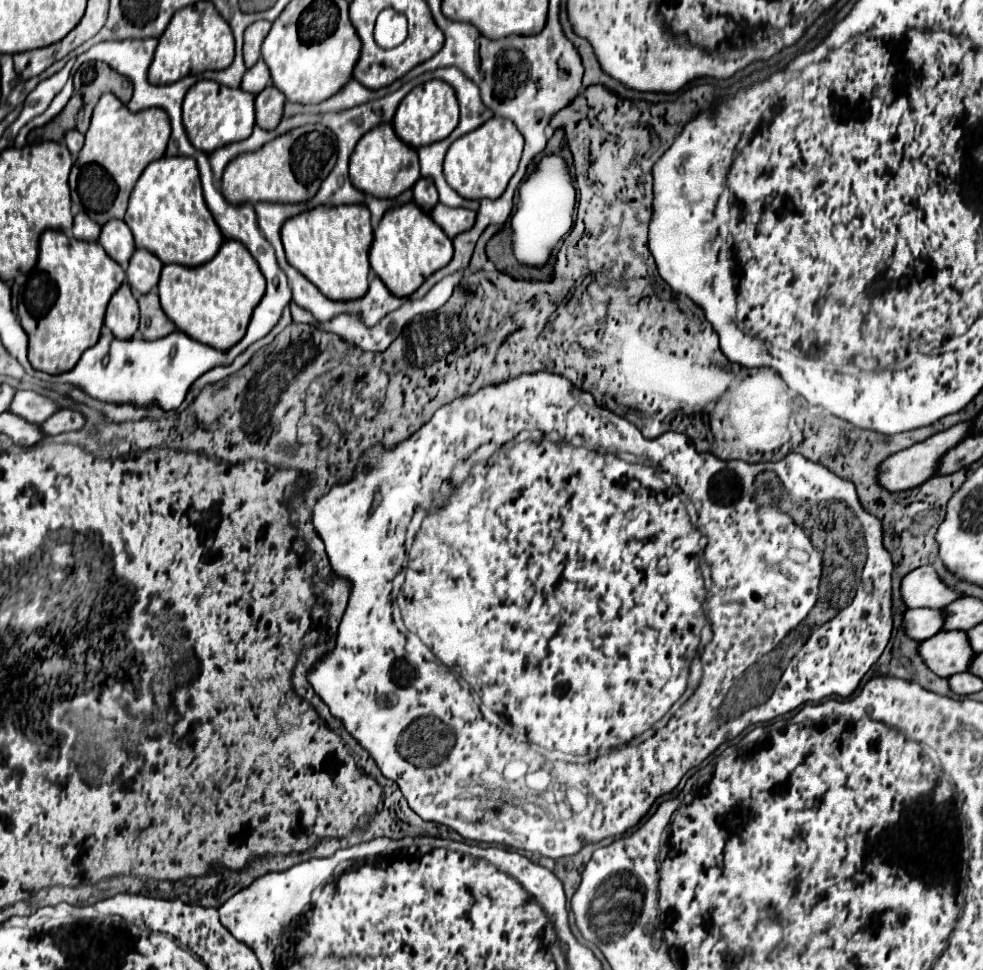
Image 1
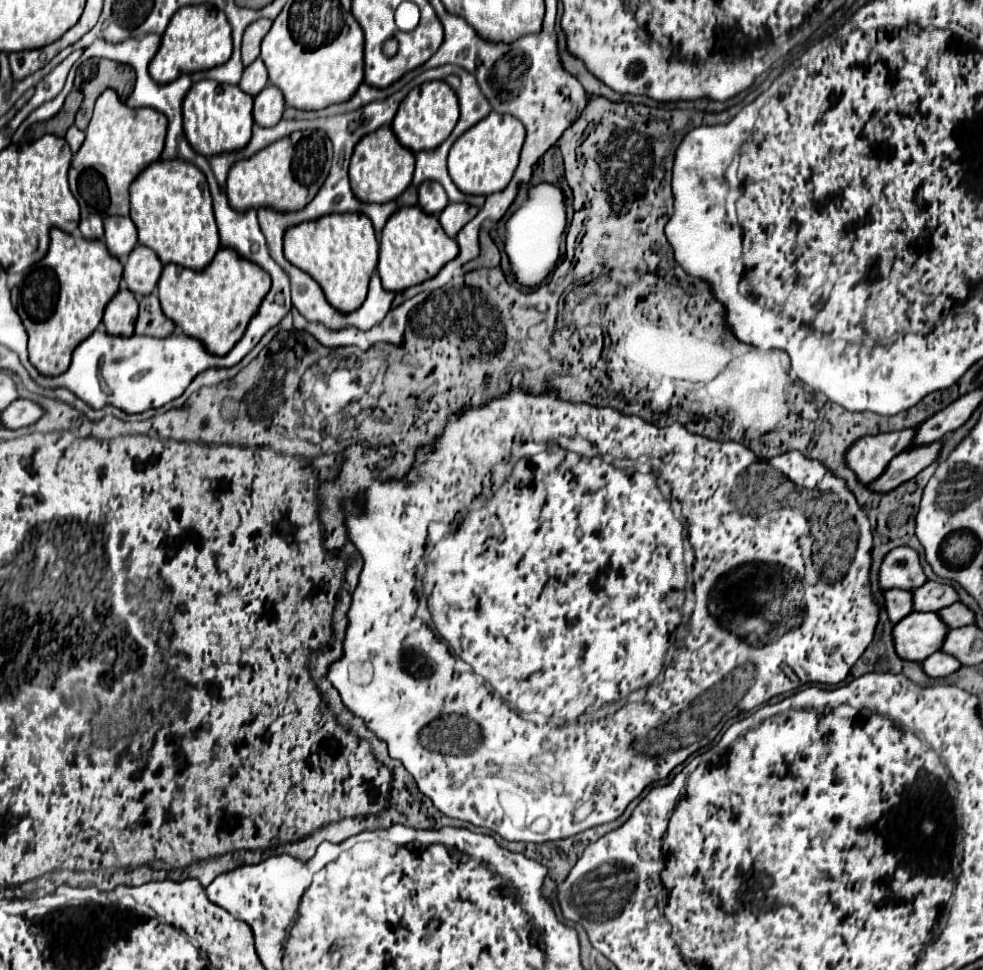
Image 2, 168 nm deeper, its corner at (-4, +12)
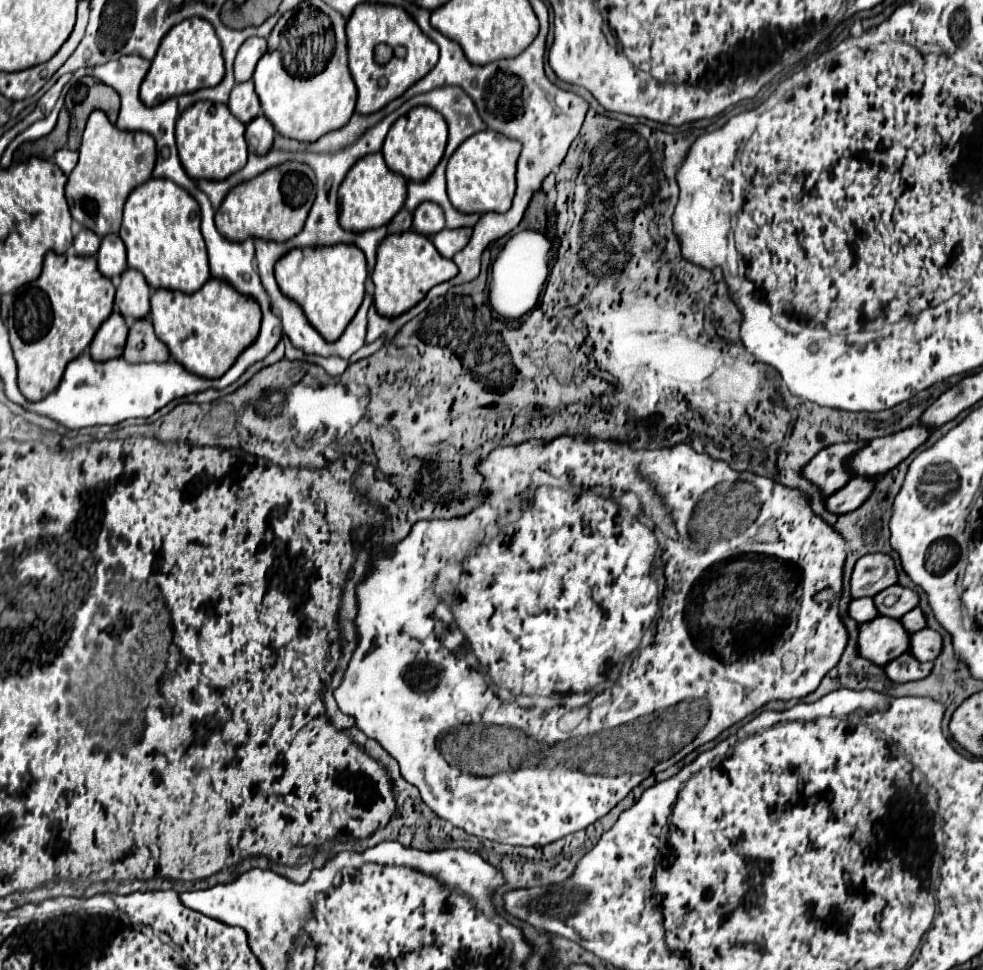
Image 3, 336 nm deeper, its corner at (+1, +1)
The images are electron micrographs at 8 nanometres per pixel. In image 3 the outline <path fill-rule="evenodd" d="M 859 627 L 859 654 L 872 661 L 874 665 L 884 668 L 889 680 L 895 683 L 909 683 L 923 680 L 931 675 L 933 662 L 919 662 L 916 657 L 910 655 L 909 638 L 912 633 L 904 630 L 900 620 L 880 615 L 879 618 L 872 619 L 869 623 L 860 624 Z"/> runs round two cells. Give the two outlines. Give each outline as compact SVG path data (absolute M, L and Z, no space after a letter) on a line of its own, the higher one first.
M880 615L859 627L859 654L874 665L884 668L884 664L891 663L900 655L910 654L912 633L904 630L900 620Z
M900 655L891 663L884 664L889 680L895 683L920 681L931 675L933 662L919 662L913 655Z

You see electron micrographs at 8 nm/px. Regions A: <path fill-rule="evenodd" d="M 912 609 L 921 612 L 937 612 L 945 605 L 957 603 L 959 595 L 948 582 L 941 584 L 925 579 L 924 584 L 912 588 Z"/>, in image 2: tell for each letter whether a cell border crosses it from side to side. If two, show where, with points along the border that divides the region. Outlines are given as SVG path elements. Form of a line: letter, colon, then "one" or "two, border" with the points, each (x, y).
A: one

